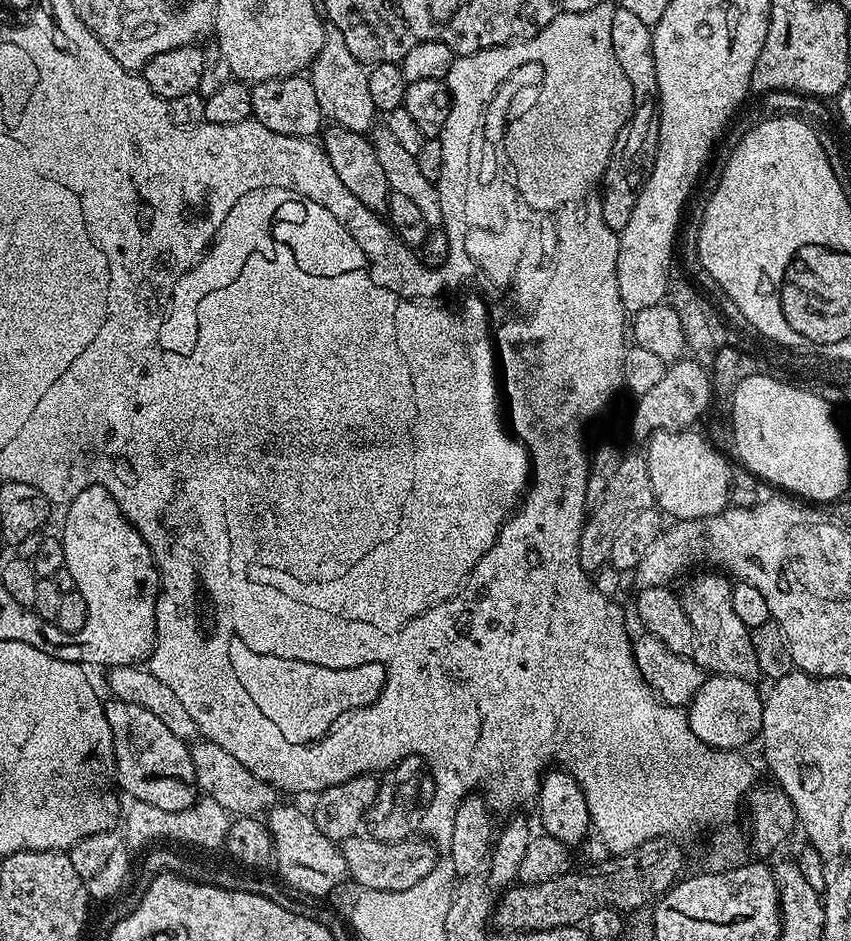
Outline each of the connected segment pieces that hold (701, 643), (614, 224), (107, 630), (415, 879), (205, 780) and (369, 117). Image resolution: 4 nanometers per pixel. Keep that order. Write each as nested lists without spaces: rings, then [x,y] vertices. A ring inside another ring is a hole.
[[[708,570],[705,576],[694,577],[682,591],[684,613],[696,635],[694,659],[705,673],[755,681],[760,676],[758,658],[754,658],[751,631],[734,612],[732,585],[727,575]]]
[[[617,7],[614,22],[610,27],[610,46],[614,55],[626,74],[633,91],[632,117],[616,136],[609,164],[604,171],[604,179],[600,190],[602,217],[606,226],[619,234],[634,218],[634,206],[640,200],[646,178],[650,178],[650,170],[656,161],[658,150],[658,126],[660,125],[660,95],[658,94],[658,70],[654,66],[654,42],[652,28],[642,18],[638,18],[630,10]]]
[[[91,484],[80,489],[78,495],[72,498],[72,501],[66,505],[64,516],[64,532],[62,531],[62,539],[64,542],[64,567],[70,570],[70,578],[74,578],[76,583],[76,591],[82,594],[82,598],[86,598],[86,626],[82,626],[80,632],[71,633],[70,638],[64,644],[63,652],[68,655],[69,660],[81,666],[89,666],[88,664],[97,664],[103,670],[111,670],[118,666],[140,666],[147,661],[152,655],[154,646],[156,645],[156,598],[160,595],[160,575],[156,569],[154,558],[150,554],[150,550],[146,546],[146,542],[142,538],[142,534],[138,534],[138,530],[129,520],[124,517],[122,510],[118,506],[118,502],[114,502],[114,498],[102,486]]]
[[[357,834],[339,841],[338,847],[348,867],[348,880],[357,884],[357,889],[369,892],[397,892],[418,886],[436,864],[437,849],[427,839],[409,838],[402,842],[378,842],[368,834]]]
[[[203,738],[197,739],[191,745],[192,761],[194,762],[194,774],[196,775],[196,787],[205,797],[215,800],[218,805],[225,808],[233,817],[251,816],[263,817],[269,810],[278,804],[278,789],[273,784],[262,782],[238,758],[226,754],[222,746]]]
[[[329,27],[324,33],[322,50],[314,57],[310,65],[310,79],[314,86],[314,94],[318,94],[318,106],[325,117],[328,116],[333,125],[340,125],[346,130],[363,134],[371,133],[377,123],[378,113],[374,101],[370,98],[370,82],[368,68],[350,54],[342,34]]]

